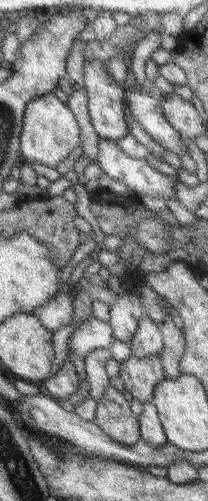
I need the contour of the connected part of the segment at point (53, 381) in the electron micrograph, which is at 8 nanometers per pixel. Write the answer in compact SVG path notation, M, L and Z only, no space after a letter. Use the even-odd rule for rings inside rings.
M70 361L64 363L56 375L43 382L36 382L34 385L43 394L54 399L63 400L78 391L78 387L81 387L81 380L77 368Z

